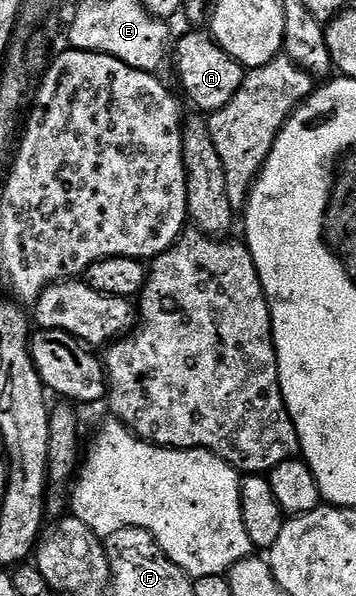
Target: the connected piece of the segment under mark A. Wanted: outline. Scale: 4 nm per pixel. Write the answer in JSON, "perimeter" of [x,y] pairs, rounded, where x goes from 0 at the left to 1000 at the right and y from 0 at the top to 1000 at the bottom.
{"perimeter":[[[528,50],[539,54],[528,54],[520,57],[517,62],[508,64],[506,69],[497,70],[492,69],[489,74],[489,84],[494,77],[494,121],[500,126],[506,126],[506,141],[511,146],[517,146],[517,154],[522,159],[531,161],[534,166],[539,166],[539,174],[551,181],[565,181],[567,186],[565,190],[573,191],[593,191],[601,188],[610,188],[612,185],[624,185],[624,178],[635,178],[643,174],[646,169],[657,164],[657,158],[669,158],[669,151],[680,144],[680,138],[685,136],[688,126],[691,126],[691,116],[685,109],[671,107],[666,101],[657,97],[646,97],[646,91],[635,91],[635,84],[624,84],[624,77],[612,77],[607,74],[607,67],[598,64],[593,52],[584,50]]]}

